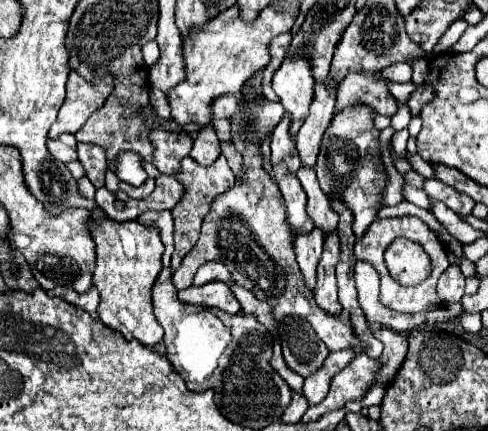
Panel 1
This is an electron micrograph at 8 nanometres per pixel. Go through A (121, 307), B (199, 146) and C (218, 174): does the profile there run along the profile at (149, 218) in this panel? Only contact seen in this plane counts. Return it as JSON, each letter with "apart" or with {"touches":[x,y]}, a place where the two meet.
{"A":{"touches":[159,238]},"B":"apart","C":{"touches":[173,237]}}

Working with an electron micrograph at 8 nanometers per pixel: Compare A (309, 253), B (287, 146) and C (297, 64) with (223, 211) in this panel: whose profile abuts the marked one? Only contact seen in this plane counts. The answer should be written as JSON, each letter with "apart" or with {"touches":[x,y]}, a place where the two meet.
{"A":{"touches":[299,266]},"B":{"touches":[277,122]},"C":{"touches":[282,105]}}

